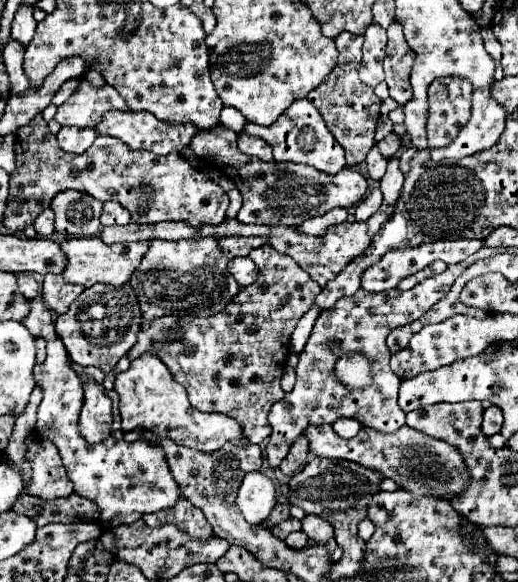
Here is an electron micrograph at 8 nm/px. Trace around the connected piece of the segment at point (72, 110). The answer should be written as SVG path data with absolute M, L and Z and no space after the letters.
M80 78L76 92L58 108L54 120L62 126L94 128L102 114L110 110L122 110L122 96L110 84L96 88L86 78Z

